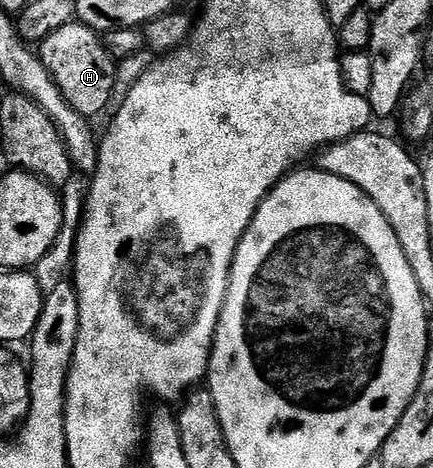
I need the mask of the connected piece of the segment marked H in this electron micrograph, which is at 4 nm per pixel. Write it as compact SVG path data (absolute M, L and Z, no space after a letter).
M77 22L65 24L56 30L56 34L48 34L48 38L42 41L40 55L48 74L52 74L60 94L64 94L72 110L87 118L95 118L109 106L114 96L116 61L103 46L99 33Z

